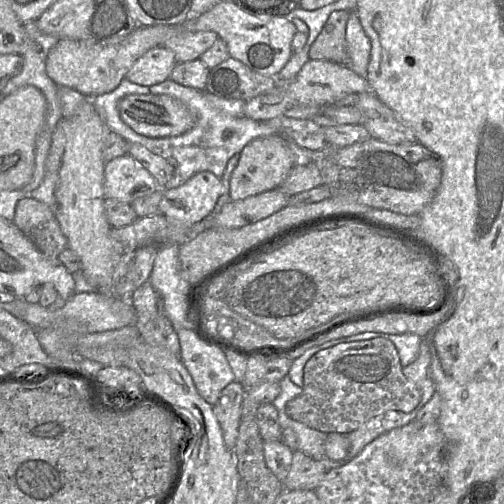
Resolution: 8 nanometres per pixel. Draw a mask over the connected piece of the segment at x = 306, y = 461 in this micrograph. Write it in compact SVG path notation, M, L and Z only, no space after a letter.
M294 451L290 471L283 483L284 490L315 490L326 474L322 463L302 451Z

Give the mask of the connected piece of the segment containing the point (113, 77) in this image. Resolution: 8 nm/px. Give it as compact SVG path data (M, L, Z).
M186 19L178 25L154 25L136 28L121 42L107 46L94 46L84 41L59 39L49 51L46 59L46 72L58 86L71 88L86 98L94 99L116 89L126 76L134 62L148 50L163 45L168 37L178 31L184 31Z

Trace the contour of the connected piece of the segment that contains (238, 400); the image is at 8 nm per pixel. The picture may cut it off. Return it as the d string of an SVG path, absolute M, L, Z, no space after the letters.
M233 381L221 391L219 400L213 406L214 414L223 432L224 443L226 447L232 452L234 451L239 434L239 425L241 422L242 404L244 398L245 398L245 387L243 383Z

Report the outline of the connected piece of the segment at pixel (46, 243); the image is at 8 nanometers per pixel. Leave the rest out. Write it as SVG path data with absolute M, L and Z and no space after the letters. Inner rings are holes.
M21 199L15 210L13 223L48 259L58 262L59 254L68 248L66 236L51 208L36 199Z

